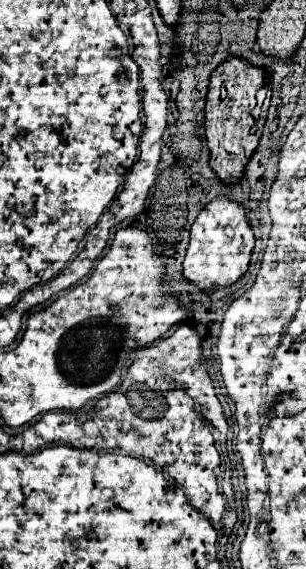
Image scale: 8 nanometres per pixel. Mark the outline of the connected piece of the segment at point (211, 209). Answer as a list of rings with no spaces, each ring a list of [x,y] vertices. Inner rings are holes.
[[[216,197],[204,207],[204,211],[196,217],[192,225],[190,245],[186,251],[182,273],[200,291],[234,285],[246,273],[252,249],[254,249],[254,235],[244,209],[226,197]]]

